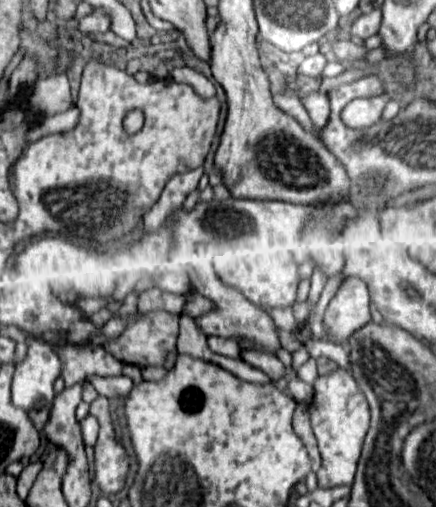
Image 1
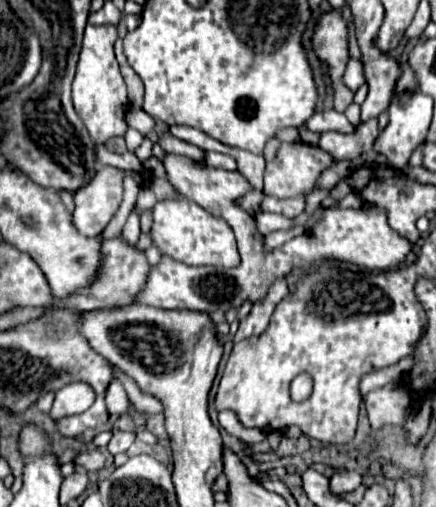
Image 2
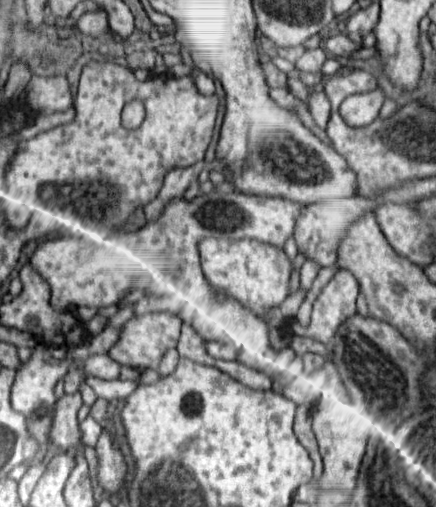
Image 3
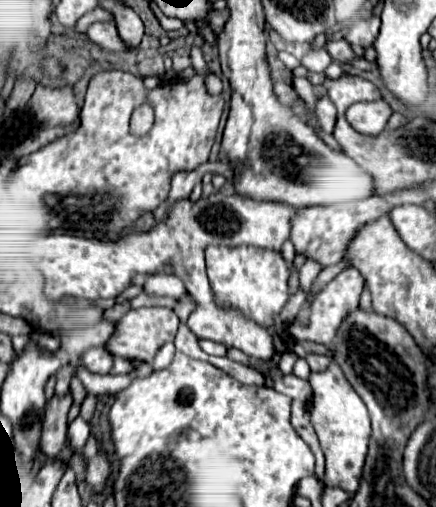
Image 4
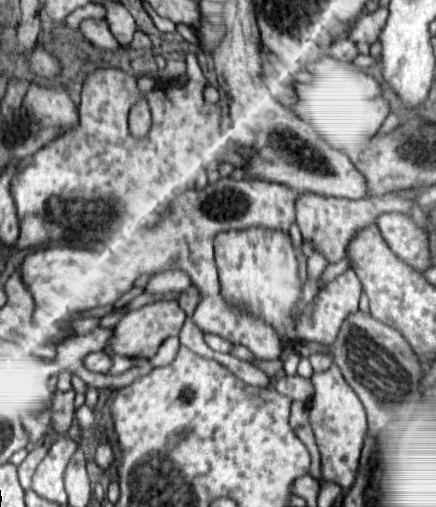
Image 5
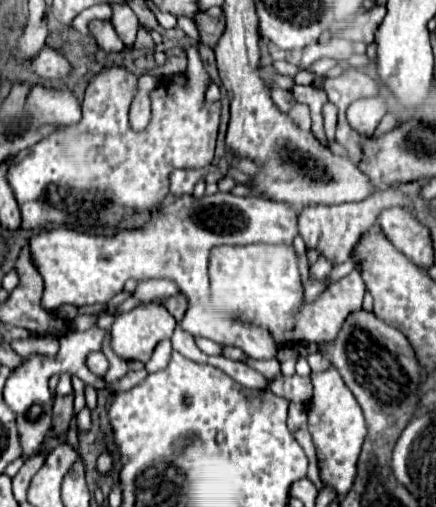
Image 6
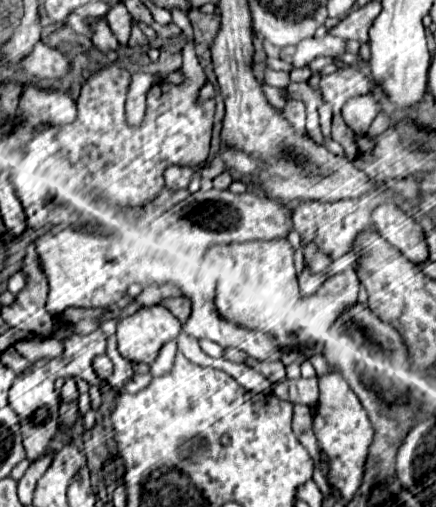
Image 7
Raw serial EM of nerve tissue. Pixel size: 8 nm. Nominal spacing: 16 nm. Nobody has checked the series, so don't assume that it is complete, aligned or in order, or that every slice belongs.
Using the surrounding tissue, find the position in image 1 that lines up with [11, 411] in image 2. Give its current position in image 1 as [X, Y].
[424, 104]

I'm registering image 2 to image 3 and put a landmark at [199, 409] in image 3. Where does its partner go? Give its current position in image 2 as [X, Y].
[237, 104]

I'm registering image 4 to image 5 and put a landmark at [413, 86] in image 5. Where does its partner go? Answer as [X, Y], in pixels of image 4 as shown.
[410, 92]

